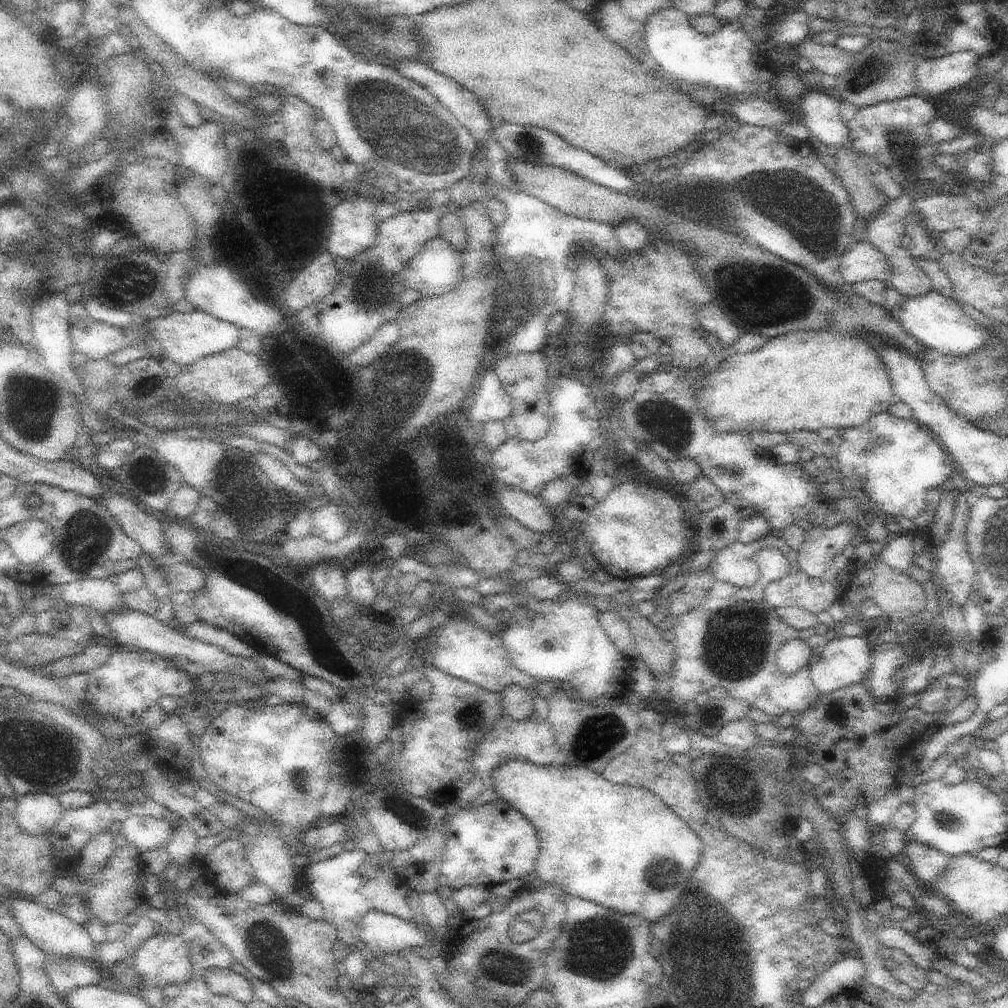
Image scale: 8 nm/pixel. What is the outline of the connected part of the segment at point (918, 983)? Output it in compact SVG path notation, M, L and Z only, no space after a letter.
M890 948L892 952L891 956L891 964L892 964L892 972L895 978L898 978L900 982L906 984L906 986L910 986L912 990L916 990L916 992L920 993L930 981L926 978L927 974L930 973L930 970L924 970L924 968L918 968L914 962L912 962L912 958L901 950L900 948Z

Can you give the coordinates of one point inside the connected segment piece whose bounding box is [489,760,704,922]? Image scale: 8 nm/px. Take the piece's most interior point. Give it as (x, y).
(621, 845)

